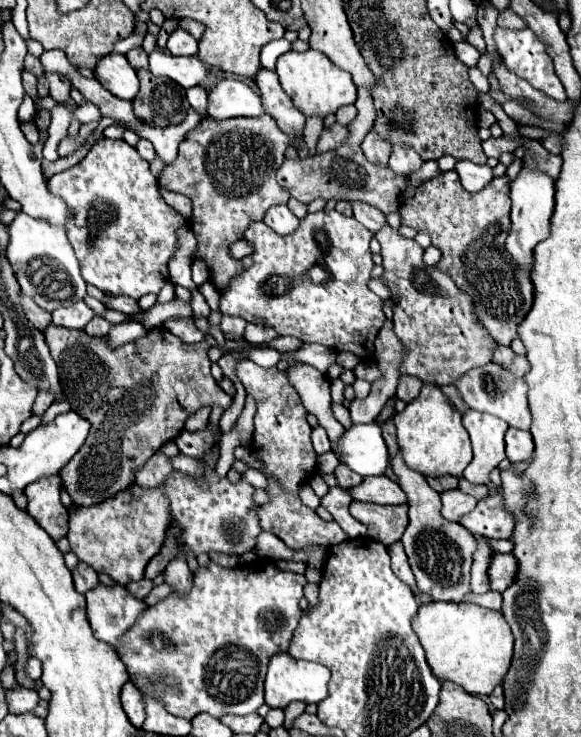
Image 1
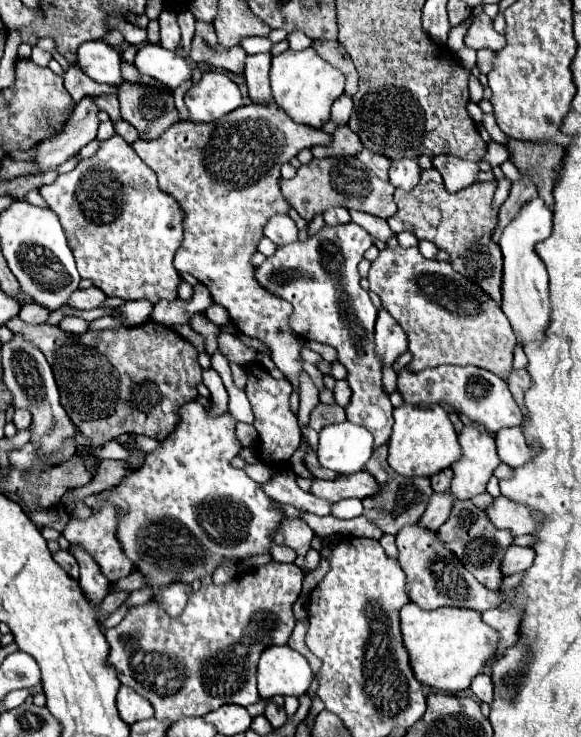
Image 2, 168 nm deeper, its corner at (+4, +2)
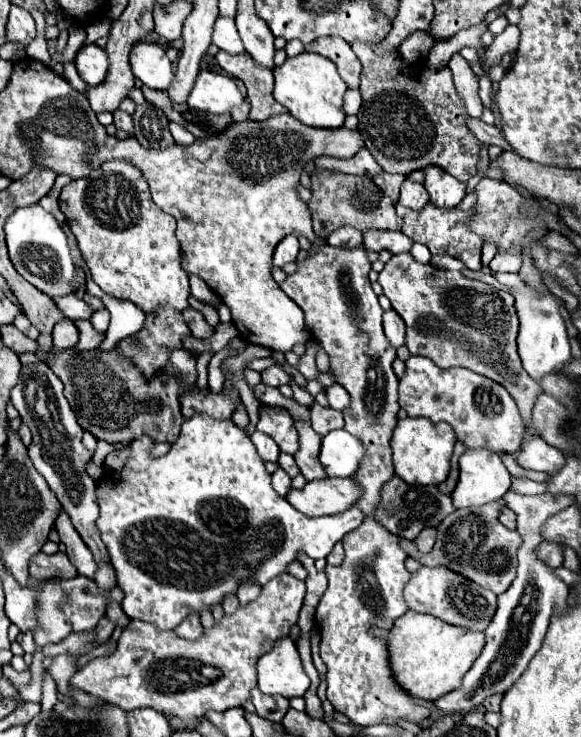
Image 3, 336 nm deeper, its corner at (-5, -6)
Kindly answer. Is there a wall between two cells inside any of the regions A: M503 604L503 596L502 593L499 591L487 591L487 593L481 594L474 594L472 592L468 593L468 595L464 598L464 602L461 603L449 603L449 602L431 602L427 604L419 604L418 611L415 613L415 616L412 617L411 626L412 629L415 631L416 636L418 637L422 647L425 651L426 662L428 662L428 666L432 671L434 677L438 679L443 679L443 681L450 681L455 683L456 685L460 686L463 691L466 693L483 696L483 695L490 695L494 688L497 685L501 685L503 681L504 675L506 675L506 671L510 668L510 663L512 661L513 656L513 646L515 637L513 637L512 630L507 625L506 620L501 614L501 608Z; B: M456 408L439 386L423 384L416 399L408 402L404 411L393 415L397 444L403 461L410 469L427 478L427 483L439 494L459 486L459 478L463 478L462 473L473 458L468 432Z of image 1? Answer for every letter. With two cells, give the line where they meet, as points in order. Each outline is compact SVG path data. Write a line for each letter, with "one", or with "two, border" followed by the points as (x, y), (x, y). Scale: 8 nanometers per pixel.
A: two, border (464, 602), (473, 602), (500, 611)
B: two, border (458, 478), (445, 474), (428, 479)

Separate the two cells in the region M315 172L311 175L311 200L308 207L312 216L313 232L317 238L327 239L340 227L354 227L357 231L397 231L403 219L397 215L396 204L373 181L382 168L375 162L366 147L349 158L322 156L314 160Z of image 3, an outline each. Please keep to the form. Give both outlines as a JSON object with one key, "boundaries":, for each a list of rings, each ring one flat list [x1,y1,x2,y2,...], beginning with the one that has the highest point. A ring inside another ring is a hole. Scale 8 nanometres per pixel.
{"boundaries":[[[362,147,359,152,349,158,317,157,314,164,316,170,339,171,369,178,374,178,382,172,382,168,375,162,373,155,366,147]],[[315,170,311,175,311,200,308,207,312,216,313,232,317,238,327,239,340,227,354,227,357,231,397,231,403,219,397,215,396,204,373,181,362,175,331,170]]]}

